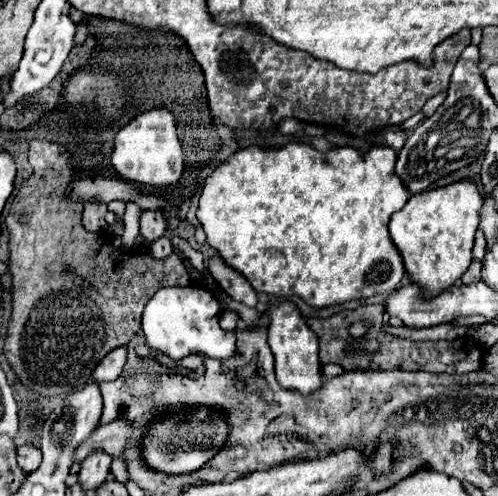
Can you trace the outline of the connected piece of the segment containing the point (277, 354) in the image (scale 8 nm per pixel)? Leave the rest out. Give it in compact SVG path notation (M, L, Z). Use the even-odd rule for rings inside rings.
M280 303L268 311L270 327L268 327L268 345L274 355L274 369L280 387L288 391L298 391L302 395L310 395L322 387L322 365L318 357L318 337L308 329L300 311L292 303Z

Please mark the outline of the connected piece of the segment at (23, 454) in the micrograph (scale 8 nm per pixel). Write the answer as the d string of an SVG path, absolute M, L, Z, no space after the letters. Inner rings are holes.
M32 443L22 445L22 447L20 447L20 451L18 451L18 461L20 461L22 469L24 469L24 471L28 471L28 473L30 473L30 471L34 471L34 469L38 467L40 459L42 459L42 453L40 453Z

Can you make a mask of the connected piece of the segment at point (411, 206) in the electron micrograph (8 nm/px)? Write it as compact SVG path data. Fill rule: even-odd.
M464 179L448 187L422 191L410 195L404 209L390 219L390 239L396 245L404 269L412 283L420 287L424 299L436 297L444 289L452 287L472 263L474 233L478 229L478 211L482 207L482 195L478 187Z

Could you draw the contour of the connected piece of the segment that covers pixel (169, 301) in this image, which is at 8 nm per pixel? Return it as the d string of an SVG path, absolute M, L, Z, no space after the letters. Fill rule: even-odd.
M162 287L152 295L142 313L142 331L146 337L146 345L166 353L174 361L190 353L228 359L236 349L236 333L224 331L218 325L220 311L220 303L204 287Z

